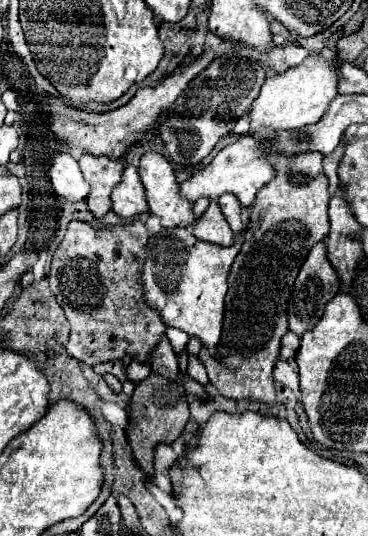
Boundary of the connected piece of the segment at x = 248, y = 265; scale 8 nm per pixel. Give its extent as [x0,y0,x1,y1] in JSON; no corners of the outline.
[199,152,331,408]

